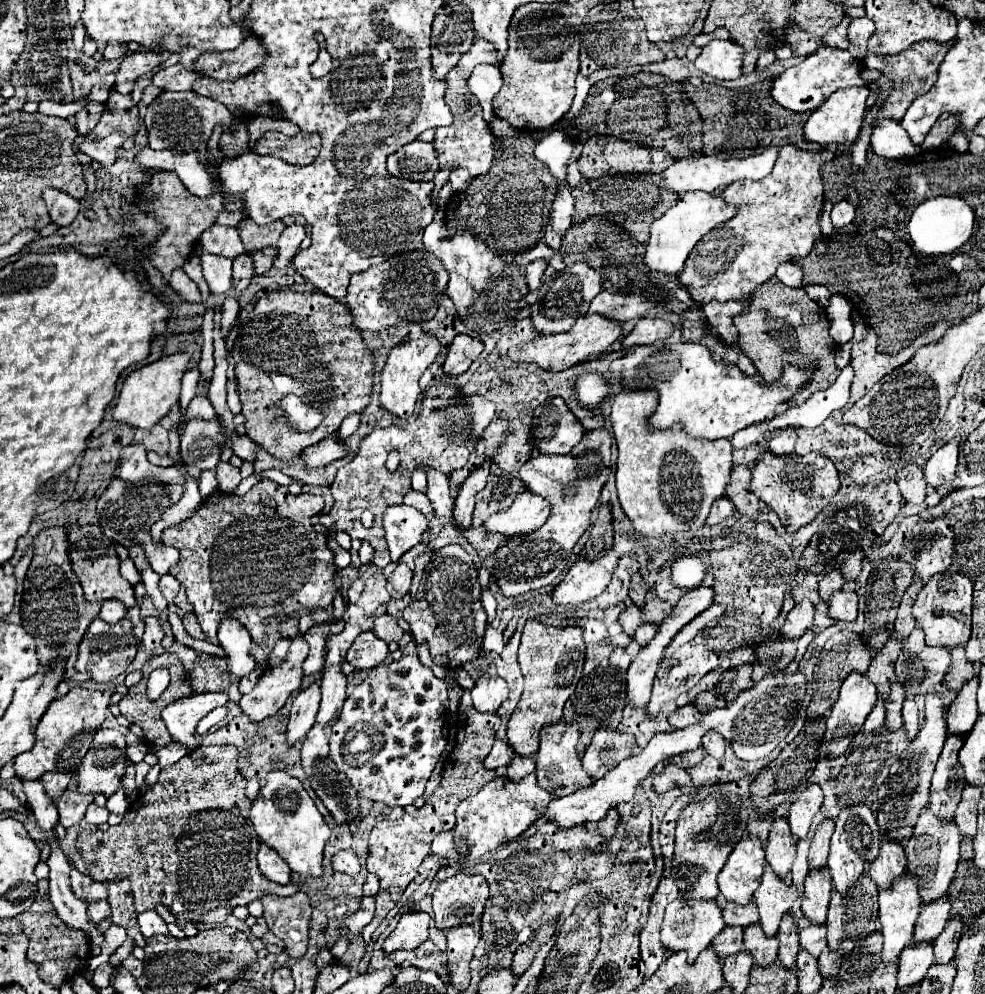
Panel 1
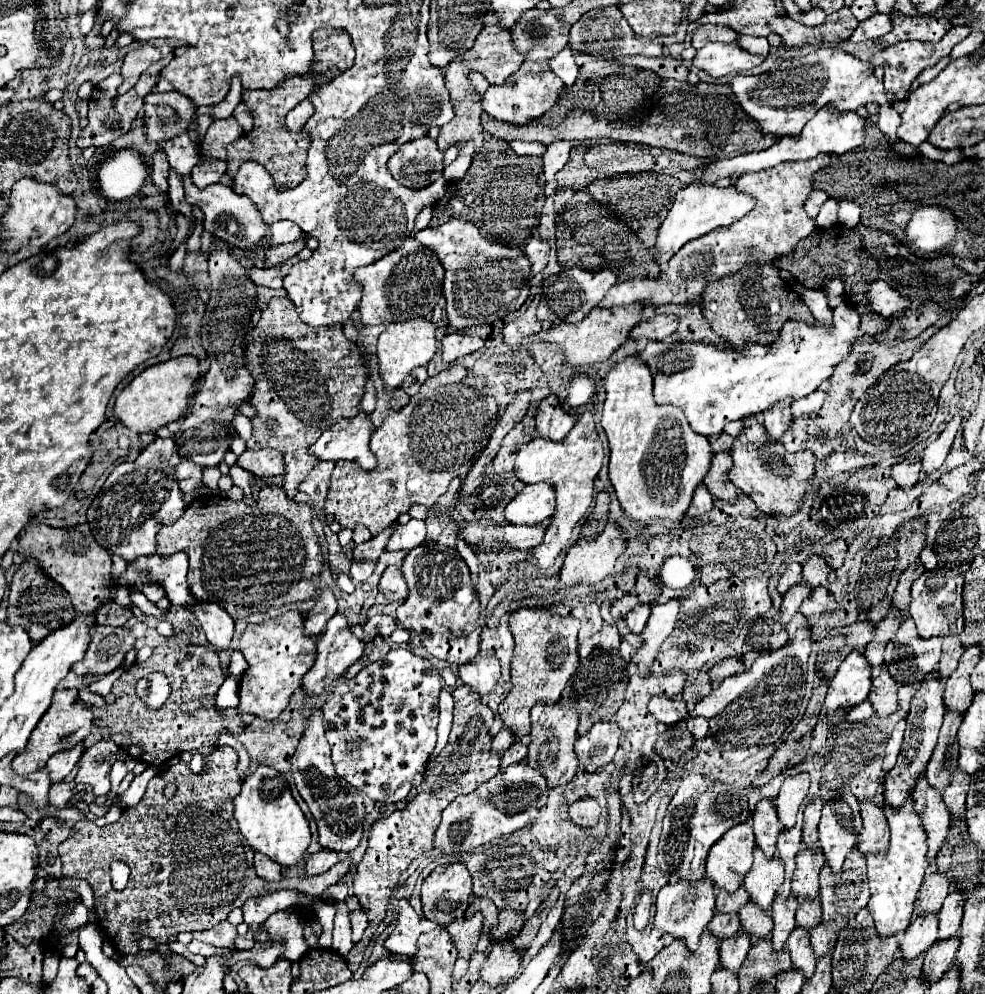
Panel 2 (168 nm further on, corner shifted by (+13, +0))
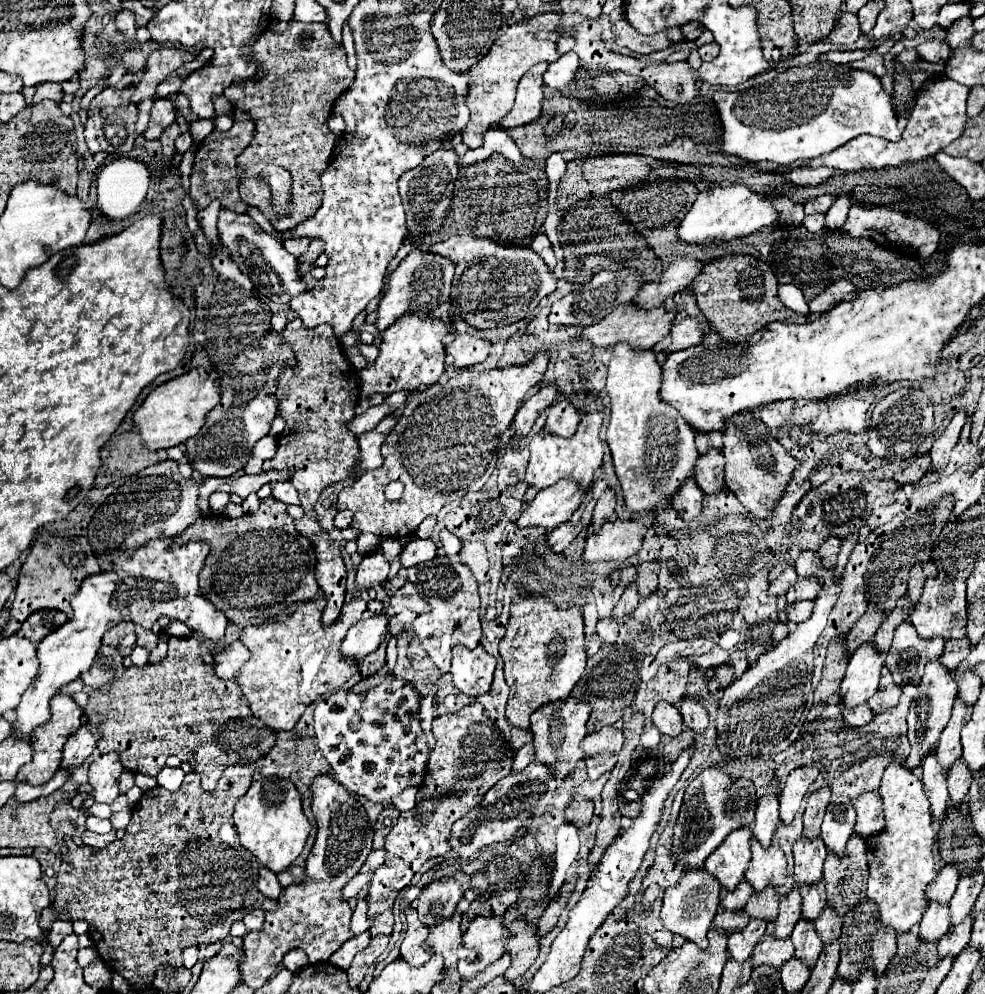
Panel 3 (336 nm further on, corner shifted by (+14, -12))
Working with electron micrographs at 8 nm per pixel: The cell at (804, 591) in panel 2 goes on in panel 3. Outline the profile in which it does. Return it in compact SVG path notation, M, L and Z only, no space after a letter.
M815 576L799 578L797 584L793 584L793 588L789 588L789 592L787 592L787 602L793 604L793 602L797 602L797 600L813 600L819 590L821 590L821 582L819 582Z

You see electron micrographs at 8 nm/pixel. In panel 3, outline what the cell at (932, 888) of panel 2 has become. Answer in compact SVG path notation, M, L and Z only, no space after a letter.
M945 864L943 870L937 874L937 878L929 884L927 888L927 896L931 902L939 902L939 904L947 904L957 888L959 882L959 872L955 864Z

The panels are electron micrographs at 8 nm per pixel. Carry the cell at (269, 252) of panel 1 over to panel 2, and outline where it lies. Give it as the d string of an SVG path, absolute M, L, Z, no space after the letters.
M296 240L292 244L282 244L282 246L272 246L266 250L266 268L272 268L272 266L278 266L282 264L286 258L298 254L302 248L304 248L304 240Z

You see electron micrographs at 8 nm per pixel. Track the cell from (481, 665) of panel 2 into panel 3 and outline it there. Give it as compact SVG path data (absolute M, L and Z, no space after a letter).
M457 644L453 648L451 676L455 686L463 694L471 698L487 694L493 682L493 670L495 670L495 658L489 652L485 652L483 646L469 650L463 644Z

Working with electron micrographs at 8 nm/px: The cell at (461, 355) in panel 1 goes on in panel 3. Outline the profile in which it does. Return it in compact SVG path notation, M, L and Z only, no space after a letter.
M469 334L455 336L455 340L445 346L447 354L453 356L453 364L457 368L485 362L485 358L489 356L489 348L491 348L489 340L479 336L469 336Z

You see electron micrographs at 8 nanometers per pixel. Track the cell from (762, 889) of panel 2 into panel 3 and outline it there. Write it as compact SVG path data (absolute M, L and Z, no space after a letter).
M751 838L751 864L745 870L745 878L751 882L753 890L763 890L767 886L779 888L785 884L787 860L779 846L763 848L759 840Z

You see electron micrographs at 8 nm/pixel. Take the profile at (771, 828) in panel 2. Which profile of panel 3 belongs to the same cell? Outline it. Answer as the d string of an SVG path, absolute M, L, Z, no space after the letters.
M765 794L757 804L757 816L753 824L753 834L765 848L771 844L777 822L779 822L779 798L777 794Z

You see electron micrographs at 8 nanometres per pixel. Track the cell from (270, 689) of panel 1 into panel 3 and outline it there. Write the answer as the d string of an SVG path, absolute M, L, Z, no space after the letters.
M359 596L351 598L343 606L341 616L335 620L335 624L329 624L329 626L321 624L323 608L325 608L325 598L323 600L311 600L311 602L301 604L289 618L285 618L281 622L251 624L251 626L245 626L243 632L241 632L241 642L249 648L251 658L237 672L237 682L239 682L245 698L251 704L253 716L261 718L273 730L293 730L293 726L299 722L301 714L305 712L305 708L313 700L317 700L325 692L341 688L361 666L359 660L349 660L347 656L341 656L339 646L341 646L341 640L345 638L345 632L357 620L361 620L361 614L367 610L367 602L363 598L359 598Z

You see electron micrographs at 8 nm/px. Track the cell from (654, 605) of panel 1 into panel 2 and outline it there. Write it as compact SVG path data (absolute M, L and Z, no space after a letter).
M642 572L638 576L638 580L636 580L636 594L638 594L640 604L654 606L656 600L658 600L658 594L660 594L660 586L658 584L652 584L652 580Z

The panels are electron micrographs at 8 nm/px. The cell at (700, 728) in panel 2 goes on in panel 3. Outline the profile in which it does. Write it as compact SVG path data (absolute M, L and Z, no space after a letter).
M683 696L679 712L683 716L683 722L695 732L703 732L707 728L707 724L709 724L707 708L703 704L699 704L699 700L693 698L693 696Z

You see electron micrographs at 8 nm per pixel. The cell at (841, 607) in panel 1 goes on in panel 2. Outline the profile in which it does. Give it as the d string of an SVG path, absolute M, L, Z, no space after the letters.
M814 588L812 594L802 602L802 614L804 616L812 616L812 614L824 614L824 612L834 612L838 608L838 602L834 600L834 596L824 588Z

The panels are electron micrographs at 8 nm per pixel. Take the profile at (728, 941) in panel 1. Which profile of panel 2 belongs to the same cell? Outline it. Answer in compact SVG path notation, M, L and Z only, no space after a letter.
M714 914L714 918L708 924L708 930L712 932L712 936L716 936L718 940L730 938L734 936L734 932L740 930L740 920L738 914L734 916L726 916L726 914Z

